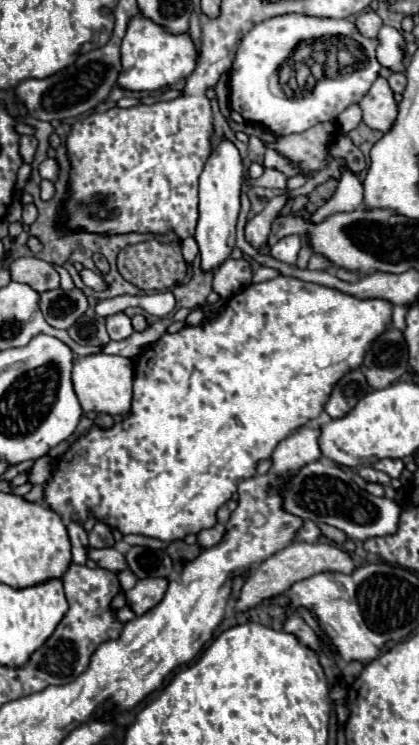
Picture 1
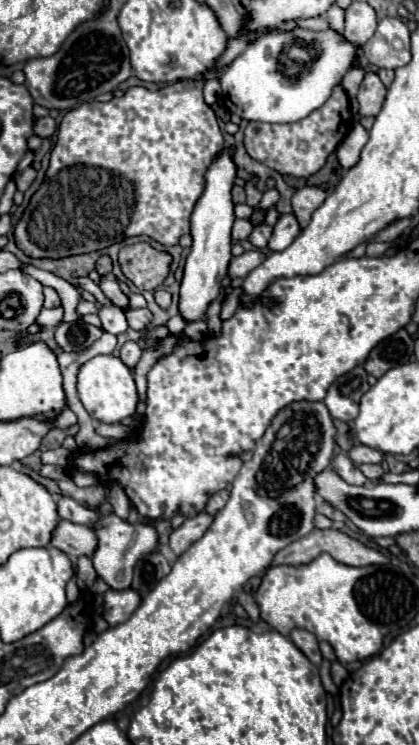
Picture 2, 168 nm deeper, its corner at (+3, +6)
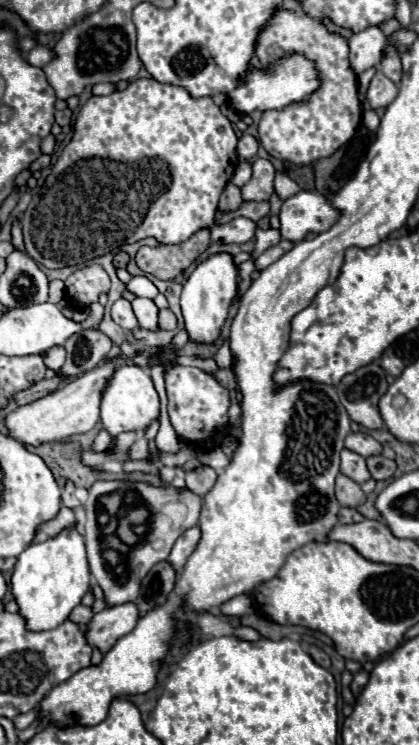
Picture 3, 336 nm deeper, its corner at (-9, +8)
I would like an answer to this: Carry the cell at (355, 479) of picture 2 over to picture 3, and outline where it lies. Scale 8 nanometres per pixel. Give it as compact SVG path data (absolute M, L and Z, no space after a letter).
M342 450L342 462L340 462L340 472L346 474L348 478L352 478L354 482L362 484L366 480L370 480L370 472L366 468L366 460L364 456L352 452L352 450Z

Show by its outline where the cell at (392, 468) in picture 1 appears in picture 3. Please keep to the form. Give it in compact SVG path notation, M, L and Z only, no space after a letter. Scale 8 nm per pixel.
M350 432L344 440L344 446L360 456L374 456L382 452L382 444L378 440L374 440L370 434L362 434L362 432Z

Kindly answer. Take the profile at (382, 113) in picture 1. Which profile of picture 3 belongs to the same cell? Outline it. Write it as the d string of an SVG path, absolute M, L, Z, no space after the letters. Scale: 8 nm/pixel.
M380 70L372 76L370 86L368 86L368 104L376 110L376 108L386 108L396 96L398 96L398 86L388 80Z

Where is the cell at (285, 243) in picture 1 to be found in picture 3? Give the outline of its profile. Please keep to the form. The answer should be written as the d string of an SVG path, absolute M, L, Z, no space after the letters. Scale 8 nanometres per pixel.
M300 190L282 204L278 218L282 238L300 242L306 232L326 232L338 220L338 212L332 208L330 198L318 192Z

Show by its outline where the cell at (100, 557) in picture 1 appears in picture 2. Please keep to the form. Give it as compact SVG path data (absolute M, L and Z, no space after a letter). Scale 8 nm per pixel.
M60 520L58 528L54 530L54 538L50 546L56 546L72 560L78 556L92 556L96 552L96 532L88 526L72 524L68 520Z

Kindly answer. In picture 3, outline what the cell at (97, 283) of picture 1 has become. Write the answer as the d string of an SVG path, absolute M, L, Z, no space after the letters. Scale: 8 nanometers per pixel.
M136 298L132 302L132 308L134 308L134 314L138 318L138 324L146 330L154 330L158 332L158 308L156 304L150 300L150 298Z

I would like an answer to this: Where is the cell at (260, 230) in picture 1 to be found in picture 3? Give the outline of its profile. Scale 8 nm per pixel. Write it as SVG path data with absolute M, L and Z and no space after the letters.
M232 218L228 224L216 224L212 228L212 242L216 244L244 244L254 236L256 224L248 218Z

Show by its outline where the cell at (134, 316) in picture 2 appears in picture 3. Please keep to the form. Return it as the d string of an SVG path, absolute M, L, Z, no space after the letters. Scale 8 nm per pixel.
M160 310L160 330L176 330L176 316L172 310Z

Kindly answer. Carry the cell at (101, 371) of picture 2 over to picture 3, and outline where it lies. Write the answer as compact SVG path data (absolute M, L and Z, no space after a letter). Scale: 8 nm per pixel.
M120 366L110 378L100 404L102 424L112 438L126 430L146 430L152 420L160 418L160 398L150 374L138 366Z

